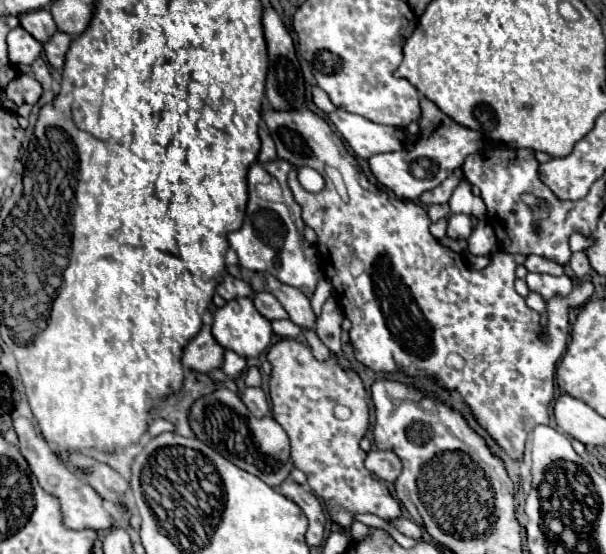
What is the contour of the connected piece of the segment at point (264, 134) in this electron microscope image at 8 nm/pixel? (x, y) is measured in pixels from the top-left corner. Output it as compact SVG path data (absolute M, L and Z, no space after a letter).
M262 127L260 129L260 141L262 141L262 149L258 153L258 161L264 165L268 161L274 161L276 159L276 147L274 147L274 141L272 137L268 135L268 131Z

